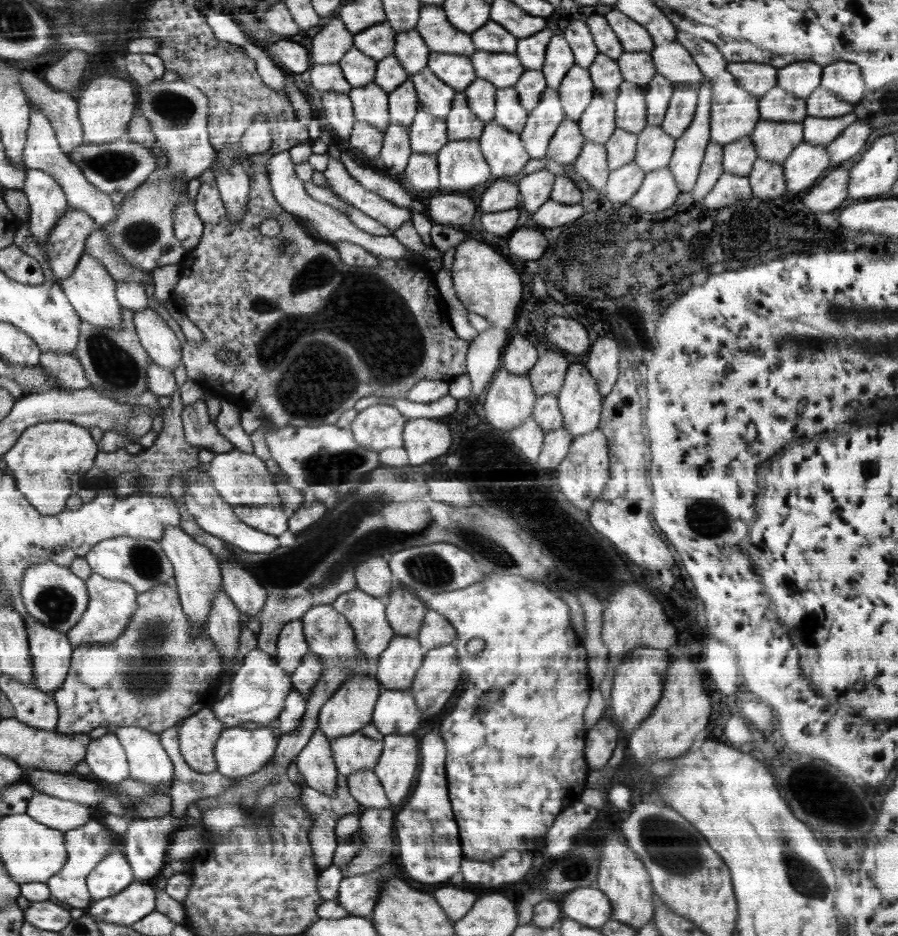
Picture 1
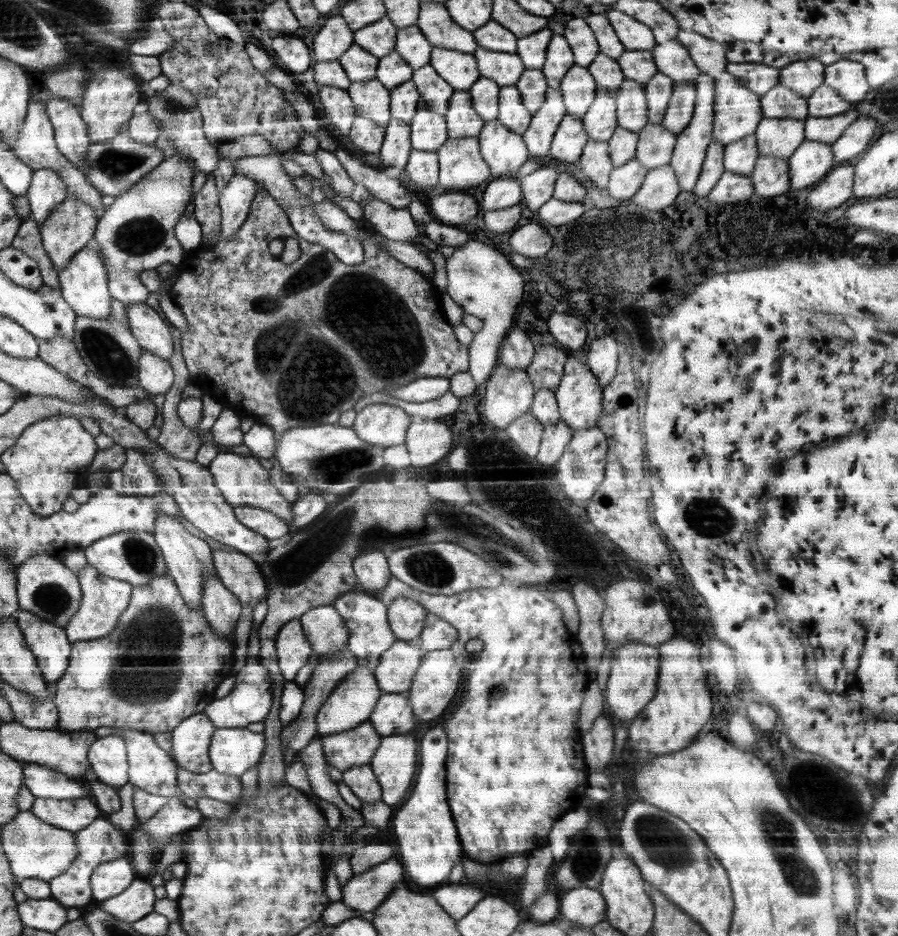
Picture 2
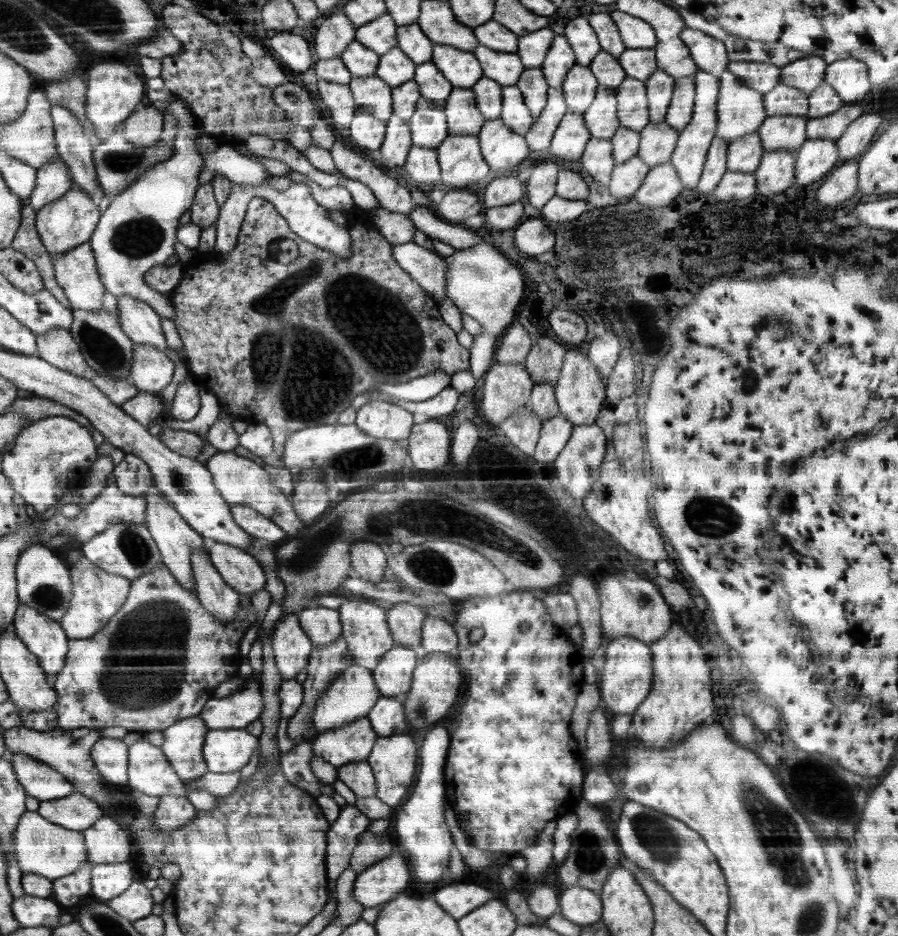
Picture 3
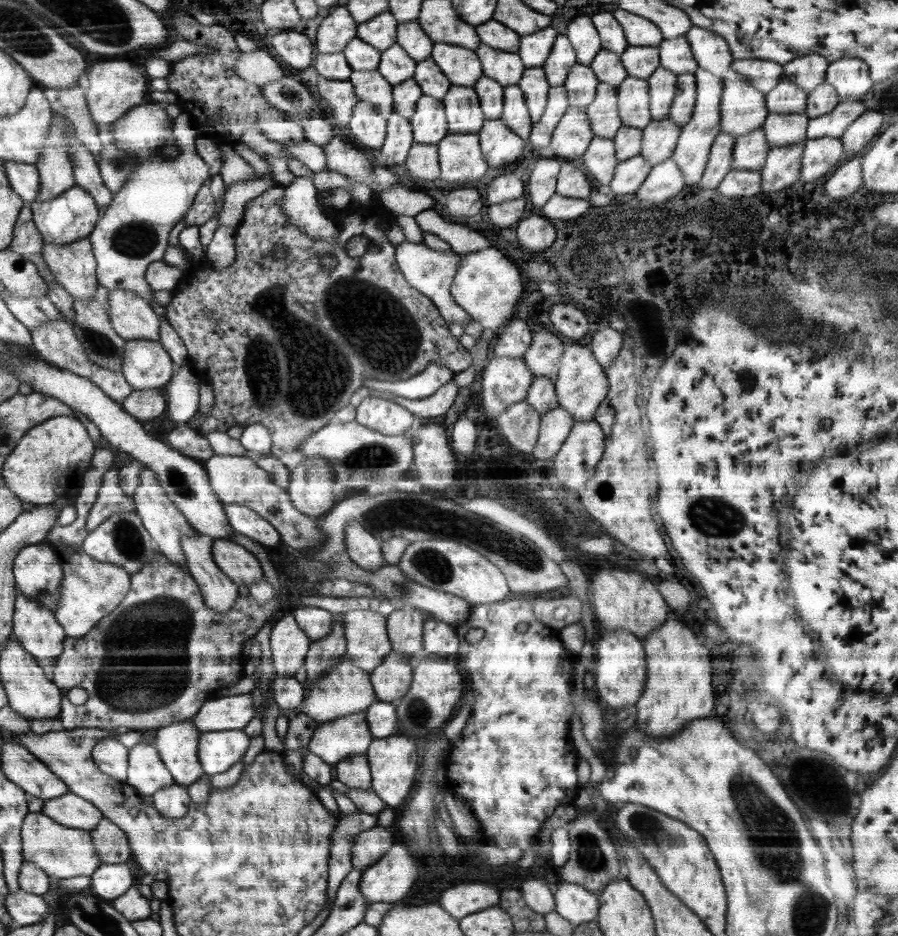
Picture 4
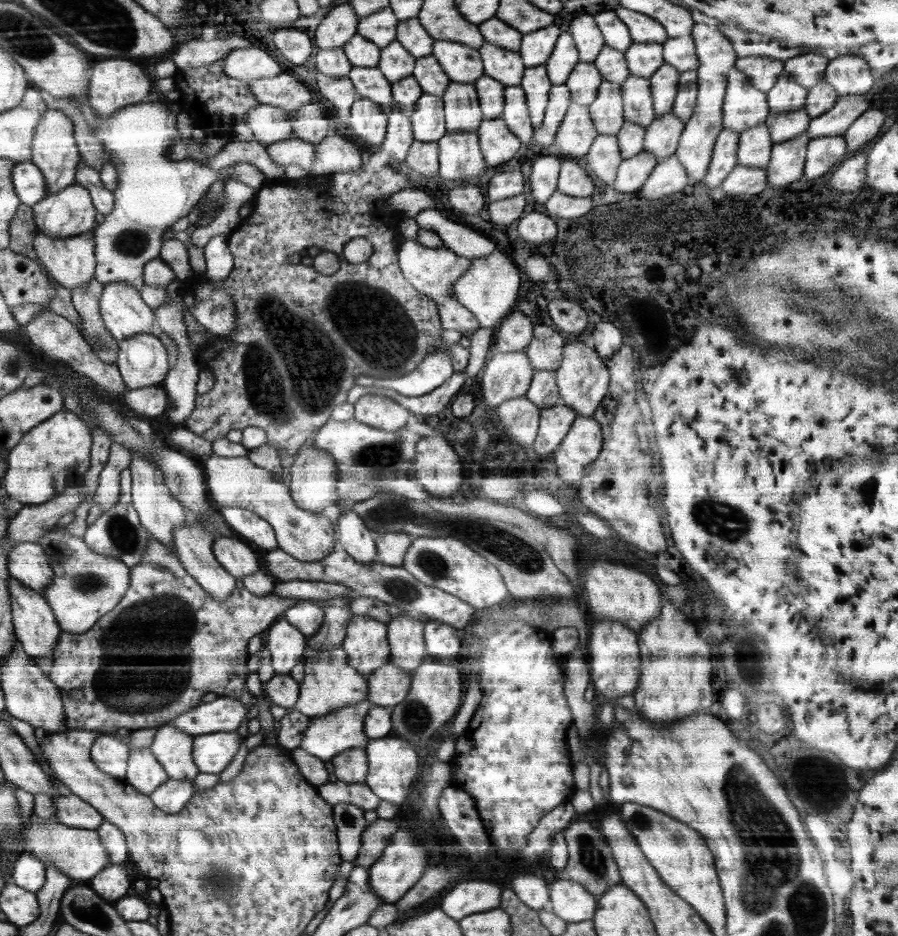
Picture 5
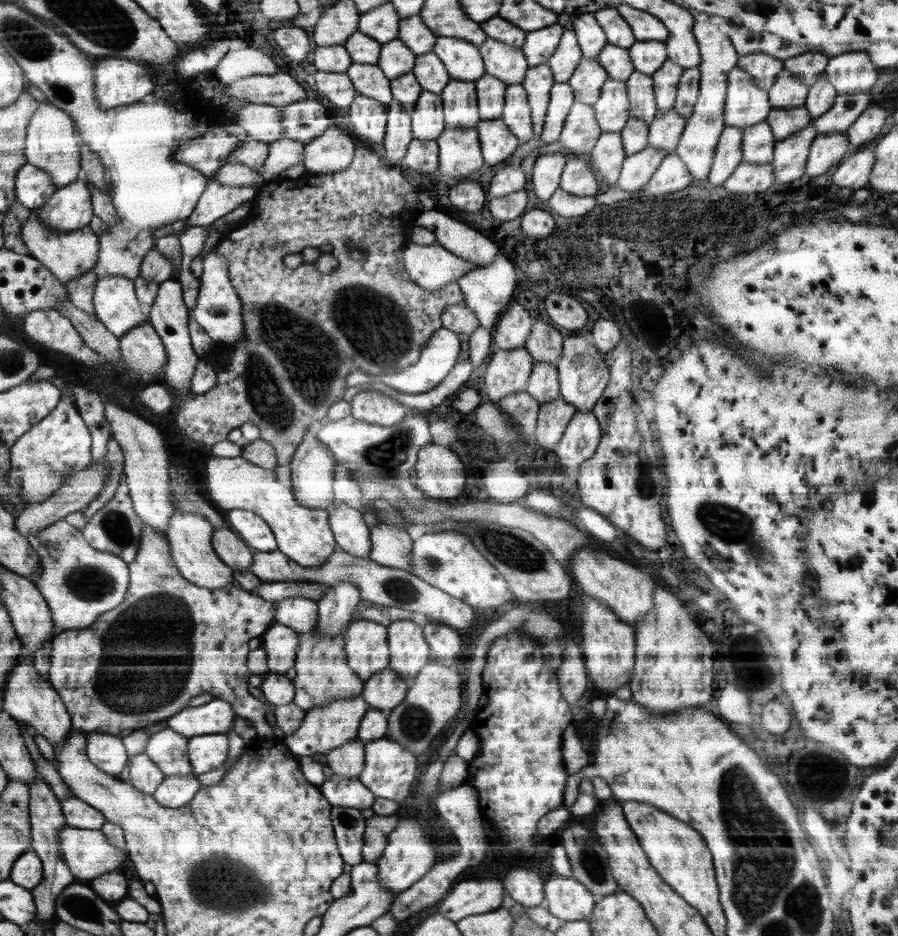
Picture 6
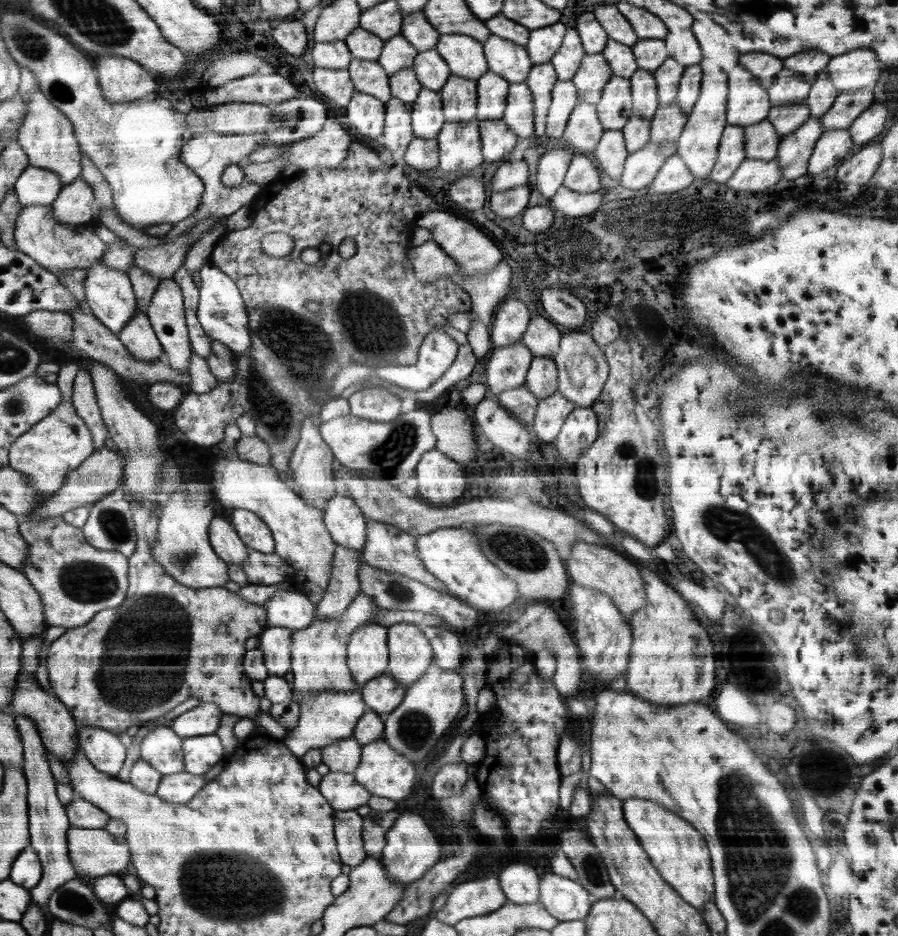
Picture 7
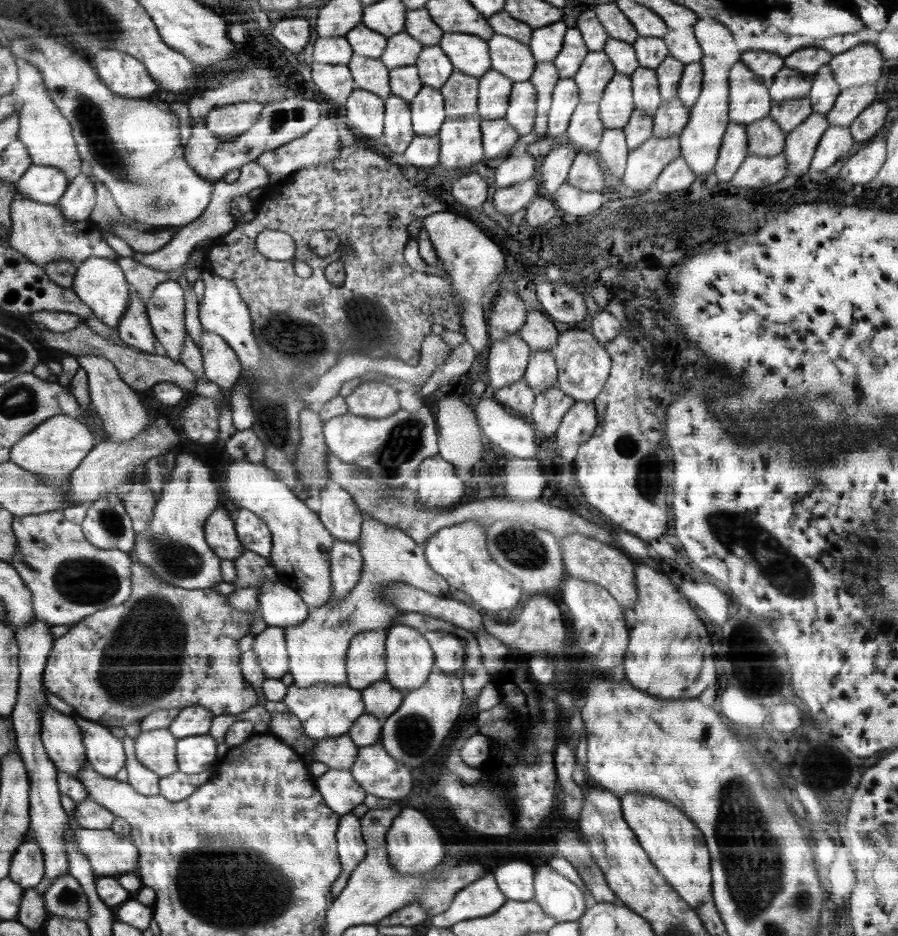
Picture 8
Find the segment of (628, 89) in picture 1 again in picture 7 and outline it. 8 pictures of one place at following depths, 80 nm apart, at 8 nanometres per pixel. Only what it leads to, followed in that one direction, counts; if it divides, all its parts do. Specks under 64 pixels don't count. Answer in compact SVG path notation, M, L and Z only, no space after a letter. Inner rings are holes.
M638 69L629 79L631 82L633 114L651 119L660 105L657 95L657 82L653 73Z

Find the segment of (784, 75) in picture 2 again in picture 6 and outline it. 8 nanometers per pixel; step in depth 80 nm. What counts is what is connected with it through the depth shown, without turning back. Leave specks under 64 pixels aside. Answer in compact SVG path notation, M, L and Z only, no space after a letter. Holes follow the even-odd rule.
M808 52L783 61L783 67L794 73L806 86L814 84L824 76L829 58L818 52Z

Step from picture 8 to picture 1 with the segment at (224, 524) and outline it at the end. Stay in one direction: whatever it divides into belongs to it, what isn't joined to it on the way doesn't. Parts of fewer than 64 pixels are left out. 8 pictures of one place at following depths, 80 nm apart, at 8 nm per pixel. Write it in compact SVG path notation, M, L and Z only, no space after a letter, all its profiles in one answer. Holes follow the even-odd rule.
M234 561L220 562L223 587L238 610L245 616L254 618L266 600L266 590L248 572L250 567L244 568L244 565Z

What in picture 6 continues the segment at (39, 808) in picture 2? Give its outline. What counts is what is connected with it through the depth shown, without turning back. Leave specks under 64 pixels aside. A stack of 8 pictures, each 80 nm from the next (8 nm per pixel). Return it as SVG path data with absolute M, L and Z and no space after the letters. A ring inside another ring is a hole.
M78 797L62 800L61 809L67 827L99 830L108 821L101 811Z

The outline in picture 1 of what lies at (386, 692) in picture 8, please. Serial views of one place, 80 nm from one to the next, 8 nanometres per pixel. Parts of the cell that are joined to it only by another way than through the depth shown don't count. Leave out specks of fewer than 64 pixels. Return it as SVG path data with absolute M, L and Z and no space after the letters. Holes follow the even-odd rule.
M394 636L379 656L374 677L382 689L408 690L421 667L425 648L416 638Z

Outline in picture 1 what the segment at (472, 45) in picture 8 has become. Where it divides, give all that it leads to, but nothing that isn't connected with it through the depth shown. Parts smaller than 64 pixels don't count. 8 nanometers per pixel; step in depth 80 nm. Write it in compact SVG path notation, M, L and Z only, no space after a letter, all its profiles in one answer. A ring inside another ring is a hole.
M431 51L427 67L456 92L462 92L477 79L470 56Z

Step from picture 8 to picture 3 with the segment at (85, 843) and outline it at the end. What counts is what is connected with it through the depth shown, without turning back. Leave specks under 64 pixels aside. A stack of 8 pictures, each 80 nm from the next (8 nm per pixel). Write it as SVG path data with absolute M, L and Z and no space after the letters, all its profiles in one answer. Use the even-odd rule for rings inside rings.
M26 811L20 817L16 831L12 833L12 842L14 842L12 845L14 860L18 862L18 868L23 874L40 874L54 881L76 873L89 862L88 848L85 846L85 836L82 831L67 830L49 822L49 819L42 818L37 812Z

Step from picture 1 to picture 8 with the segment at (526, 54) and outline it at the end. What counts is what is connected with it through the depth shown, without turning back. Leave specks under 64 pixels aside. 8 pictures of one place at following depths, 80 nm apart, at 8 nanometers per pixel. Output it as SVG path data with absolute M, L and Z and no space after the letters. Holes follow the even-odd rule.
M561 20L551 25L534 28L528 46L535 60L552 61L558 56L564 44L565 32L569 28Z

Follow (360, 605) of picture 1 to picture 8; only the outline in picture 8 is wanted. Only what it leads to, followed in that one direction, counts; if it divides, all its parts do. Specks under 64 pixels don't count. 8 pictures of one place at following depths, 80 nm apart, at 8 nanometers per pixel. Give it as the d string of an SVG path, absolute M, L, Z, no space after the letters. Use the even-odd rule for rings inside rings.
M384 630L368 631L356 635L349 644L348 661L348 686L362 691L374 682L385 679L386 674L386 649L385 640L388 636Z

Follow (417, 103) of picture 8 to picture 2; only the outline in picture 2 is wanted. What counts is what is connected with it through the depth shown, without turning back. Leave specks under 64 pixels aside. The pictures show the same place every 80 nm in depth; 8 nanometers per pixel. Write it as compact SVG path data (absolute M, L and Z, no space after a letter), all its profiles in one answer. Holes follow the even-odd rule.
M419 99L419 106L409 125L413 150L435 152L449 139L444 115L430 110L422 99Z

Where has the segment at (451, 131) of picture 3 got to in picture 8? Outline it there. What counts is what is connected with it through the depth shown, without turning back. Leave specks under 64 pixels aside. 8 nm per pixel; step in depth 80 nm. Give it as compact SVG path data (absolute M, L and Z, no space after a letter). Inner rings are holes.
M454 71L439 88L441 90L445 115L458 118L478 111L479 77L473 77L460 71Z

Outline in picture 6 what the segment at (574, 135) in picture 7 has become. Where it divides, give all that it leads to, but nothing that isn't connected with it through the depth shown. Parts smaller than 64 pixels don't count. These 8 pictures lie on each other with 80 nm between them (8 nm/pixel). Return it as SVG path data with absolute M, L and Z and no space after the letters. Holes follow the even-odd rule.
M576 100L569 110L557 144L570 150L571 156L587 157L601 133L593 105Z

